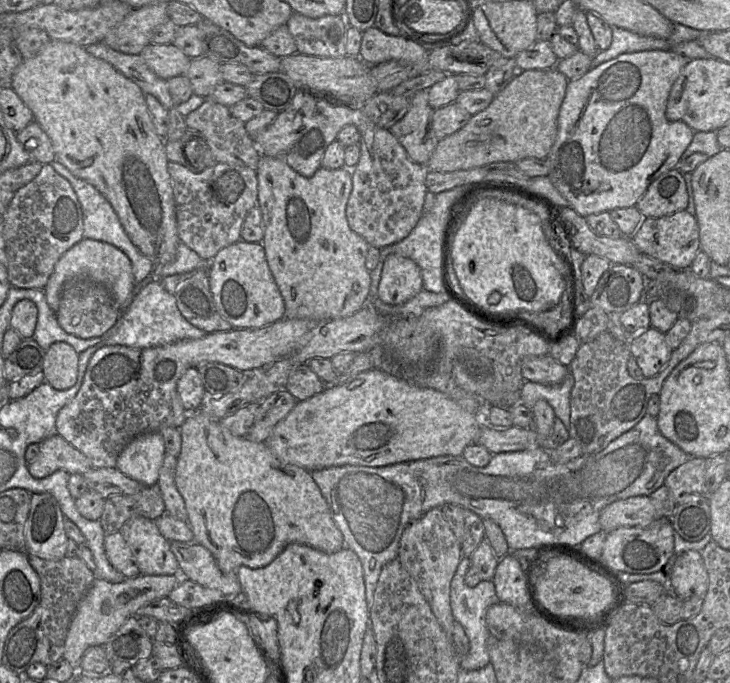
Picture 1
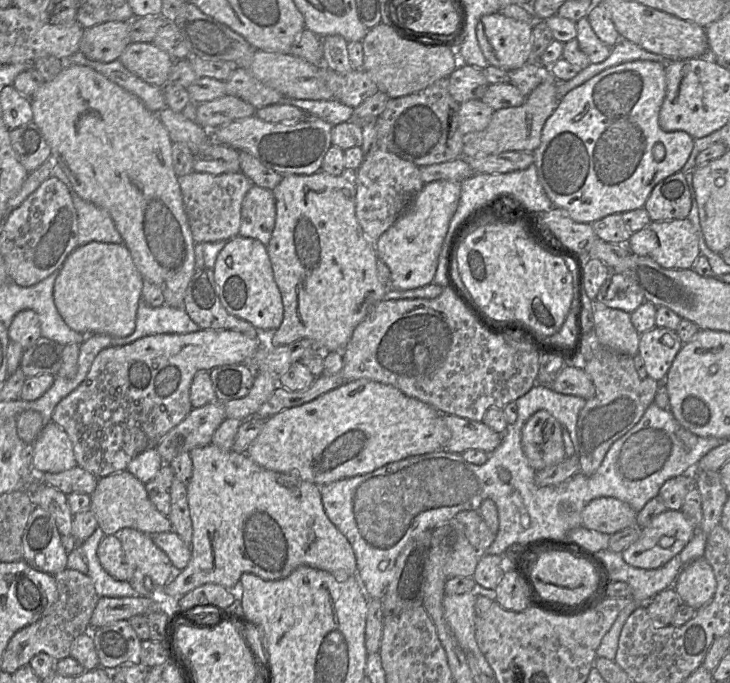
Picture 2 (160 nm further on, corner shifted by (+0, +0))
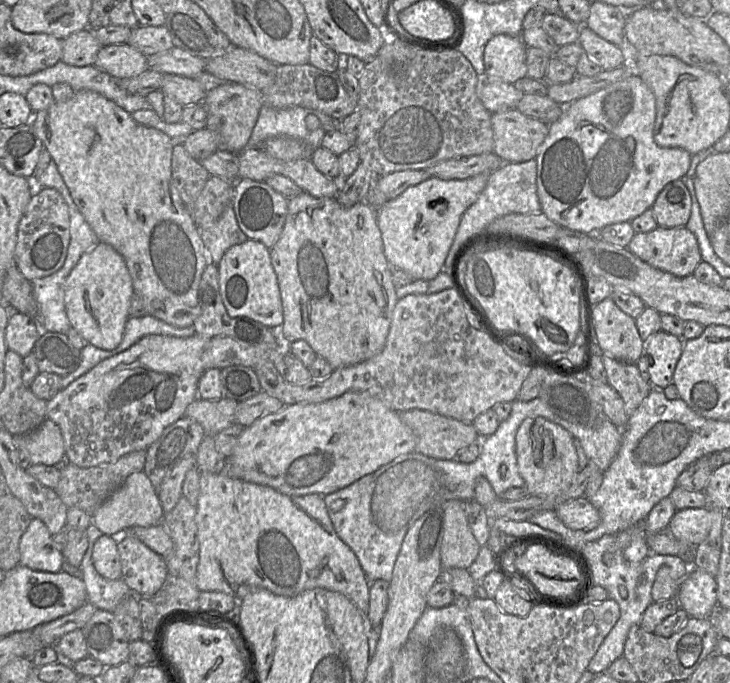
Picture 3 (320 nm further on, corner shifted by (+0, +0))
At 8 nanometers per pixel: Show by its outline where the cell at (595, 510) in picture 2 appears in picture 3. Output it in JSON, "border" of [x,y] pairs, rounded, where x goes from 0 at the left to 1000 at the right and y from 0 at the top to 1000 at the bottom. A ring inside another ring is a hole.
{"border":[[[800,726],[767,738],[760,750],[766,760],[785,776],[812,776],[823,761],[821,748]]]}

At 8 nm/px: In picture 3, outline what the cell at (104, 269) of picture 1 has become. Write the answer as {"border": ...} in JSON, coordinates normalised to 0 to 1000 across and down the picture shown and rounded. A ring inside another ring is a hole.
{"border":[[[138,354],[110,376],[88,414],[88,445],[97,479],[121,504],[141,512],[155,512],[166,502],[182,433],[181,408],[168,376]]]}

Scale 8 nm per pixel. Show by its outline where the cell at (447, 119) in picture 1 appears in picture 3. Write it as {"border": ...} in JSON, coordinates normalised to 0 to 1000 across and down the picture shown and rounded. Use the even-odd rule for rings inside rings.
{"border":[[[699,160],[674,167],[677,224],[690,239],[733,233],[751,198],[752,183]]]}

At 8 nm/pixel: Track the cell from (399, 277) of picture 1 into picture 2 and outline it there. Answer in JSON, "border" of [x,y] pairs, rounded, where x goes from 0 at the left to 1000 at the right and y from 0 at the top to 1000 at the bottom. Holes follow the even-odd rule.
{"border":[[[632,266],[584,268],[541,327],[514,356],[518,378],[536,398],[534,422],[563,425],[593,414],[601,373],[632,284]]]}

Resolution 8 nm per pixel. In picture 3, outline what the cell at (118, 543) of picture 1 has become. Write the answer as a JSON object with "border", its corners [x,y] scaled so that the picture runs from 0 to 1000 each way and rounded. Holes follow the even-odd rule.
{"border":[[[140,782],[129,795],[126,823],[132,836],[144,848],[167,848],[167,830],[160,802],[160,785]]]}

